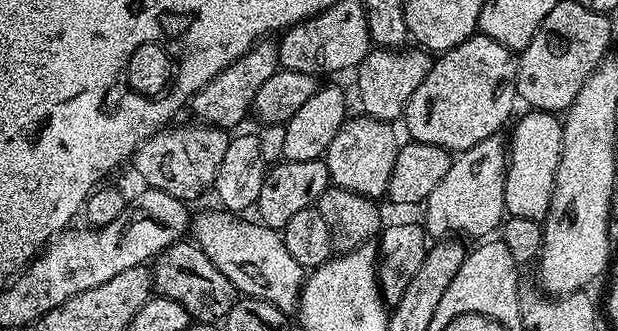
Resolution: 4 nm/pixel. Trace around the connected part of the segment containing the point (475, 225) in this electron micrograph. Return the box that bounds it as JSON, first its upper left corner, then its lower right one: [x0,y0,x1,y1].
[425,135,509,239]

